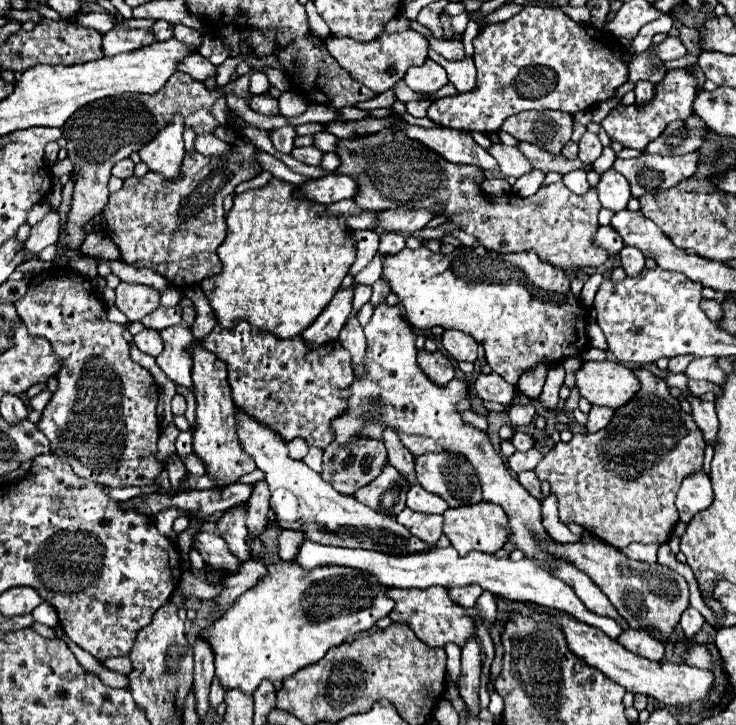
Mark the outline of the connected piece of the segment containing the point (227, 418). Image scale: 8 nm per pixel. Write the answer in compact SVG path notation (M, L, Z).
M193 340L191 344L191 358L193 358L193 392L197 400L197 428L193 430L193 450L205 462L207 476L215 478L219 486L227 486L235 482L239 476L253 472L257 466L253 458L245 454L237 442L235 418L233 418L233 398L231 388L227 384L227 368L217 356L209 350L201 348L201 340Z

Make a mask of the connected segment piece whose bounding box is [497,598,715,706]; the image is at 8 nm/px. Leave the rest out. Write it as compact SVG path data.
M503 598L497 600L497 606L499 606L499 610L517 610L517 612L533 616L537 620L547 620L549 618L551 622L557 622L563 628L565 636L567 636L567 644L569 644L571 652L575 652L589 666L595 666L607 678L611 678L617 684L625 686L633 694L651 696L651 698L655 698L655 700L659 700L667 706L691 706L691 704L697 704L697 702L705 700L709 696L709 692L713 690L713 686L715 686L713 672L709 672L709 670L699 670L699 668L693 668L693 666L687 666L687 664L651 662L647 658L635 656L633 652L625 650L619 642L609 640L609 636L603 634L599 628L593 628L589 624L583 624L583 622L577 622L577 620L571 620L571 618L565 618L565 616L549 616L545 612L539 614L539 612L535 612L535 610L523 606L523 604L509 602L509 600L503 600Z

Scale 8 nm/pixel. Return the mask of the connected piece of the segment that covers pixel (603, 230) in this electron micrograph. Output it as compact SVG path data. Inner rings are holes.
M601 226L595 234L595 244L605 248L611 256L617 256L617 252L621 252L623 248L623 240L621 236L611 228L611 226Z

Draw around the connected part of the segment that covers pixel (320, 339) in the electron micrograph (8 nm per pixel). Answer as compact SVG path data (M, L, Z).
M353 286L347 290L339 290L333 296L331 304L321 312L321 316L317 316L317 320L301 334L301 338L305 338L307 348L321 348L321 344L337 340L343 324L353 312L351 300L353 300Z

